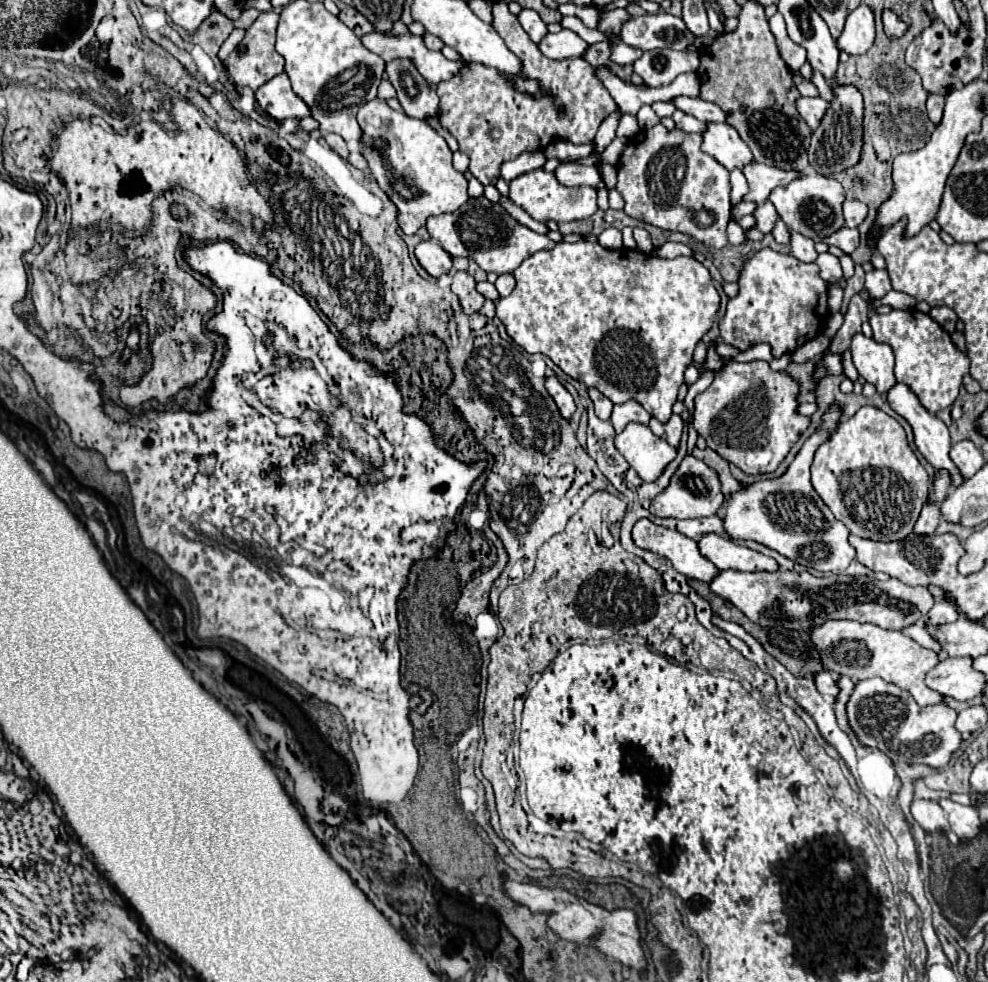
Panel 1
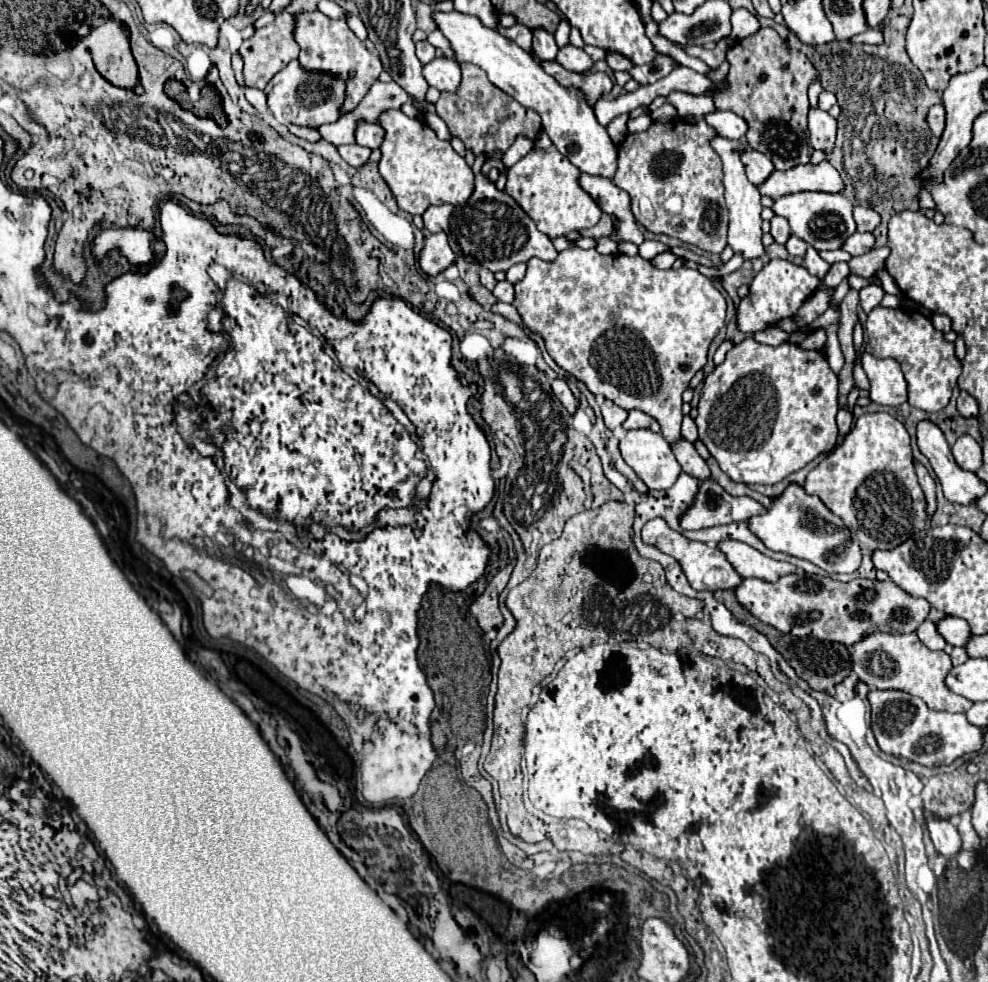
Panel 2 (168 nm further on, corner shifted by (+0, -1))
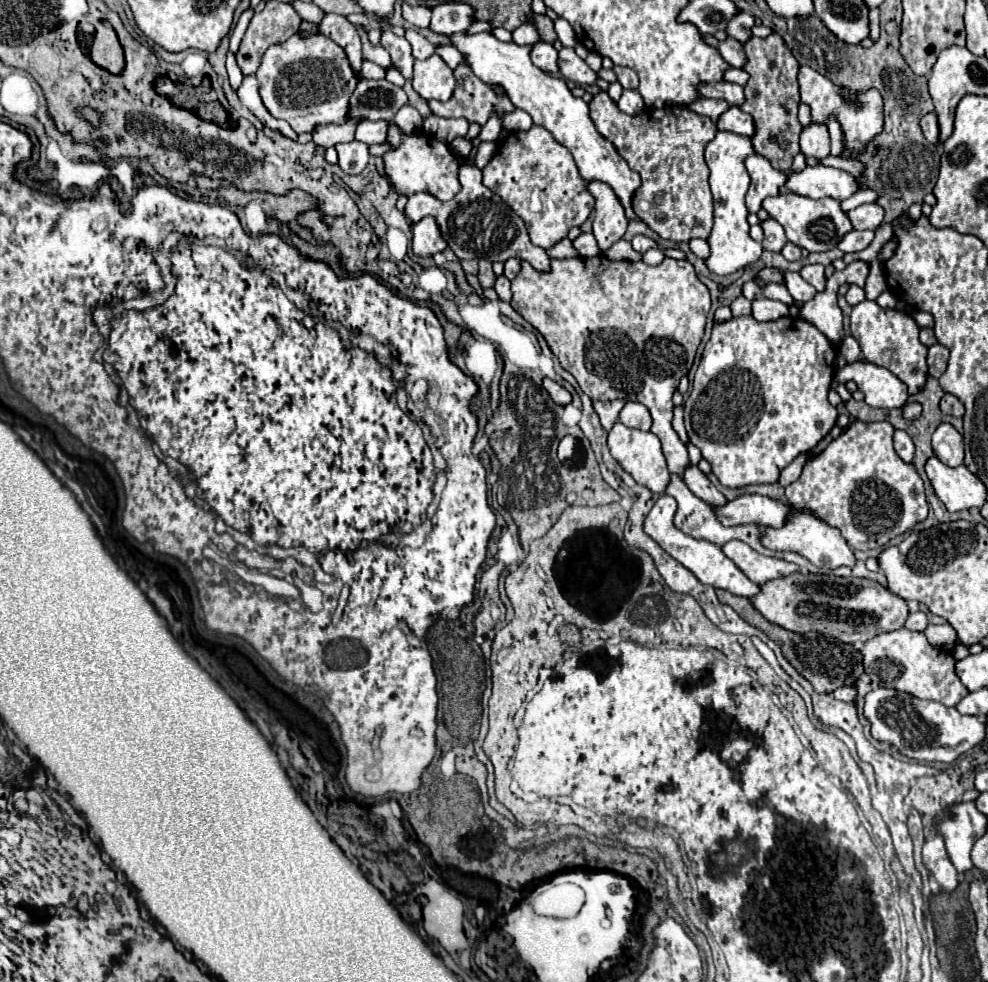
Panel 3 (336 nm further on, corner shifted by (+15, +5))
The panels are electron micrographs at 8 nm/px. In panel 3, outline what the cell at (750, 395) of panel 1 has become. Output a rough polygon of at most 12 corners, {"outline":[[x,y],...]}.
{"outline":[[800,317],[714,325],[684,425],[724,487],[776,483],[838,413]]}

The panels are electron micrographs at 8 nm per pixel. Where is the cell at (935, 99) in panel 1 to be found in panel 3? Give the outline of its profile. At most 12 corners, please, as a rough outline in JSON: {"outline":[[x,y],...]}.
{"outline":[[934,113],[920,119],[924,137],[938,143],[938,119]]}

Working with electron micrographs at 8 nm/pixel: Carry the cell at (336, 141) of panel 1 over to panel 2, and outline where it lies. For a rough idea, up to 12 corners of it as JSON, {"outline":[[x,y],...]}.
{"outline":[[341,145],[341,157],[355,169],[369,161],[371,149]]}

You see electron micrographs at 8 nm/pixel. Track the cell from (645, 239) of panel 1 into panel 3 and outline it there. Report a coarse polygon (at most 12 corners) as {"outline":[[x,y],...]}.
{"outline":[[588,181],[596,199],[594,237],[600,251],[626,233],[628,217],[612,187]]}

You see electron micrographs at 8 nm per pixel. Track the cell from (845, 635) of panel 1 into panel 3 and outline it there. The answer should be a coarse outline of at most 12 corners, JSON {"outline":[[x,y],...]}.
{"outline":[[906,627],[860,653],[872,687],[958,705],[956,659]]}

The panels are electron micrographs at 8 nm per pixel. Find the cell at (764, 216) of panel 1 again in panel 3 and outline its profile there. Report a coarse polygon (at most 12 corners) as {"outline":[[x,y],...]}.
{"outline":[[776,219],[760,223],[764,229],[762,247],[778,253],[786,235]]}

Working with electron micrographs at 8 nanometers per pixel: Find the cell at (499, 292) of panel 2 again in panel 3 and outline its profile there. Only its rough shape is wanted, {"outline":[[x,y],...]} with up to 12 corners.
{"outline":[[504,275],[496,279],[494,291],[502,301],[512,297],[510,281]]}

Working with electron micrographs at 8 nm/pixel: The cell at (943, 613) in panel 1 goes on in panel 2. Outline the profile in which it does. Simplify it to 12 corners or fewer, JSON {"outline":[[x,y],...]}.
{"outline":[[951,615],[937,623],[937,631],[955,647],[971,637],[967,621]]}

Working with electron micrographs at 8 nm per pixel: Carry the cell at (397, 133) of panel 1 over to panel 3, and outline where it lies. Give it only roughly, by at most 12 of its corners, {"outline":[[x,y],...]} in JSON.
{"outline":[[388,121],[382,155],[398,195],[460,191],[446,143]]}

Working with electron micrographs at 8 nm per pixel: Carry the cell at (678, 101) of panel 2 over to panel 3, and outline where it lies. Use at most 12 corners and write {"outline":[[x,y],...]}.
{"outline":[[696,99],[682,107],[716,123],[730,105],[716,99]]}

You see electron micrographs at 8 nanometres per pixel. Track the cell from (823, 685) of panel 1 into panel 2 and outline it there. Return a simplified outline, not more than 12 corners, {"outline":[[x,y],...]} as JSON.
{"outline":[[855,677],[835,687],[835,699],[847,701],[855,695]]}

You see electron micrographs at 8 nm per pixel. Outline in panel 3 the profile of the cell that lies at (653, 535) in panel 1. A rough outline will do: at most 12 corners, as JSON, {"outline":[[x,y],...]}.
{"outline":[[660,495],[644,533],[700,583],[752,597],[752,583],[718,545],[672,523],[676,501]]}

